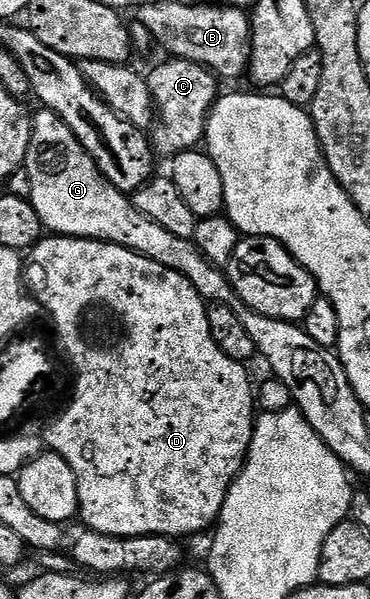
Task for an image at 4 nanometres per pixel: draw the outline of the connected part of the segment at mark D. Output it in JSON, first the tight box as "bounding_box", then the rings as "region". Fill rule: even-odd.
{"bounding_box":[27,236,255,540],"region":[[[65,236],[58,237],[56,240],[45,240],[45,250],[34,246],[32,250],[28,251],[27,256],[32,258],[33,262],[37,262],[37,258],[45,258],[45,262],[49,262],[49,266],[45,266],[45,262],[41,262],[41,270],[37,270],[37,274],[41,274],[41,278],[45,278],[45,274],[49,274],[49,282],[57,282],[57,286],[61,286],[61,290],[65,290],[65,294],[61,294],[61,290],[53,290],[53,298],[65,298],[65,302],[53,302],[52,309],[53,313],[57,315],[57,321],[63,322],[66,328],[71,328],[75,324],[80,307],[85,307],[95,300],[104,300],[112,303],[112,306],[115,307],[120,325],[123,327],[123,337],[114,346],[104,348],[82,344],[76,330],[70,329],[70,341],[63,347],[64,353],[71,354],[71,366],[81,366],[81,374],[85,374],[85,378],[93,378],[93,382],[97,382],[97,394],[81,394],[81,398],[77,398],[77,406],[73,406],[73,410],[69,410],[69,414],[64,414],[61,418],[54,418],[48,423],[49,427],[45,430],[45,438],[43,437],[44,445],[52,453],[67,460],[71,472],[75,472],[80,521],[85,521],[84,525],[88,529],[112,538],[138,538],[139,536],[160,534],[162,538],[182,540],[181,538],[187,537],[188,534],[203,533],[209,525],[210,529],[220,519],[221,509],[227,500],[229,489],[233,486],[233,479],[241,473],[241,467],[245,465],[245,460],[249,457],[249,445],[253,439],[255,382],[249,379],[249,374],[245,371],[246,363],[227,357],[219,348],[219,344],[215,344],[209,327],[207,303],[204,298],[199,296],[197,289],[179,272],[175,272],[147,256],[137,254],[125,246],[117,246],[113,242],[103,242],[95,238],[85,238],[85,246],[81,246],[81,250],[77,250],[77,254],[69,254],[69,246],[65,246]]]}

